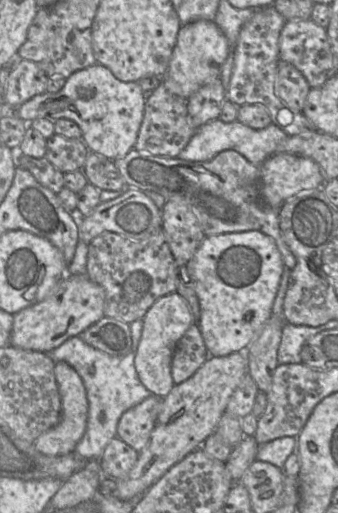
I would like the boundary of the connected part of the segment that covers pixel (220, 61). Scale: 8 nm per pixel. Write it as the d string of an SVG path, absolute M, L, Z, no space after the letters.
M196 20L182 25L177 35L168 71L163 77L163 84L170 93L188 100L202 86L220 77L228 54L227 38L214 21Z

